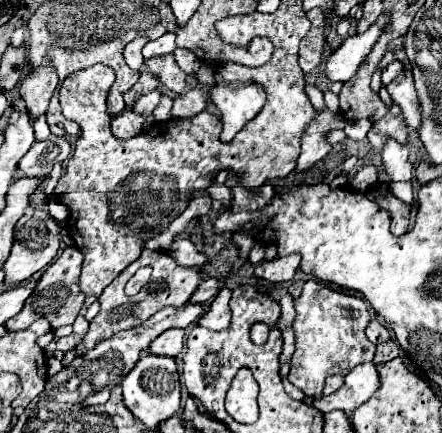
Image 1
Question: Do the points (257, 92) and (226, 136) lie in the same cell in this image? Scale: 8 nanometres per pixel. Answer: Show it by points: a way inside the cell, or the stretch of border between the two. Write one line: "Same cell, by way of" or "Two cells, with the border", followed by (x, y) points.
Same cell, by way of (235, 113)

